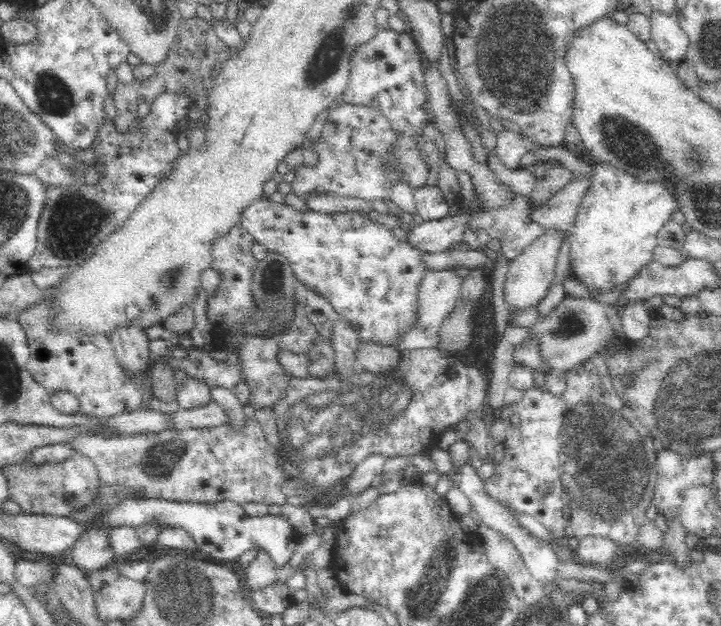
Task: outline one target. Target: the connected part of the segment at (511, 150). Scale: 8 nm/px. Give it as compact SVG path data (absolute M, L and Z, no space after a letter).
M504 129L497 133L497 154L507 169L519 168L519 159L523 154L534 150L534 141L524 132Z

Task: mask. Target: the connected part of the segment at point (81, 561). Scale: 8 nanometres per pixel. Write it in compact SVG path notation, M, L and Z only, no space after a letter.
M92 529L81 534L70 546L70 558L83 573L111 566L116 558L106 541L106 529Z

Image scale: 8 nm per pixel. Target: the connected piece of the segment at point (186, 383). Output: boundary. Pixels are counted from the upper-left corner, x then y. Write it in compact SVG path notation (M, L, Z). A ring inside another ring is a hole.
M186 374L182 382L175 381L175 399L179 408L193 409L206 406L212 402L211 386L201 378Z

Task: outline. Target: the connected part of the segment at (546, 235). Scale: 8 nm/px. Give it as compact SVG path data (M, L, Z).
M542 227L541 234L533 240L516 258L510 260L506 276L504 291L506 301L510 304L510 311L518 308L538 305L546 292L555 282L555 267L560 249L570 229L564 227Z

